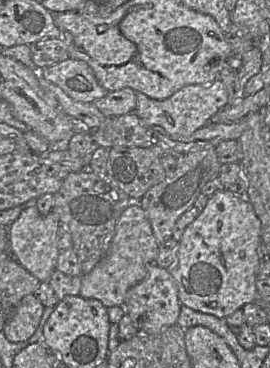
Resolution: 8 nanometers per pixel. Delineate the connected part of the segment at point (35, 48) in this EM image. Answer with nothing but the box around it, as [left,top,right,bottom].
[29,31,72,68]

